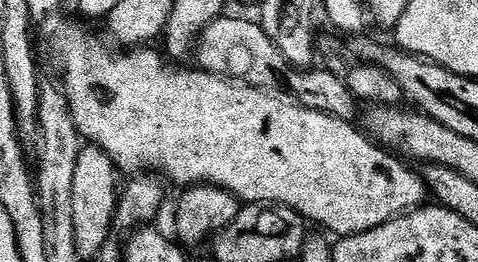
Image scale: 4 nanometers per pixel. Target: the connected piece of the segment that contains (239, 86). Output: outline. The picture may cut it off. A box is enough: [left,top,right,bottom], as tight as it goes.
[51,25,428,238]

